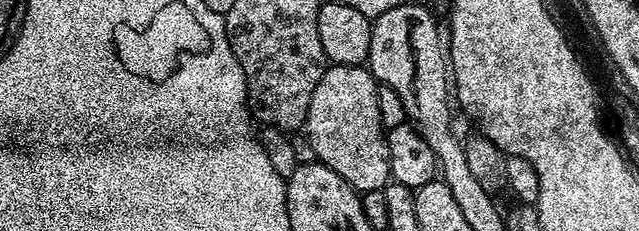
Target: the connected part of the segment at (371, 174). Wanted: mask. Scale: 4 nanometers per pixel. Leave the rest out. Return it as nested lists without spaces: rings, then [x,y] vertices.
[[[329,64],[324,70],[322,79],[318,79],[318,87],[314,87],[314,95],[310,95],[310,111],[304,121],[303,132],[314,147],[314,155],[321,165],[330,167],[330,171],[338,171],[350,187],[361,194],[375,189],[383,189],[390,181],[390,163],[388,162],[388,142],[386,130],[380,124],[378,111],[378,82],[372,76],[372,70],[364,65]]]

